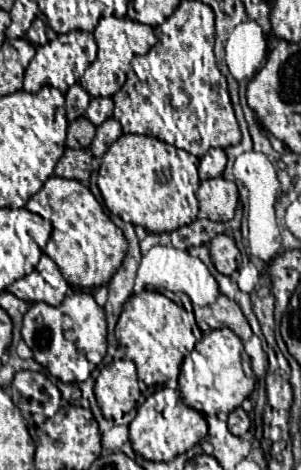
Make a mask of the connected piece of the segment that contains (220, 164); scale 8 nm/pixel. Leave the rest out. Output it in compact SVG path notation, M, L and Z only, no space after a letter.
M211 148L199 164L199 178L209 180L215 176L221 176L227 164L227 154L222 148Z

